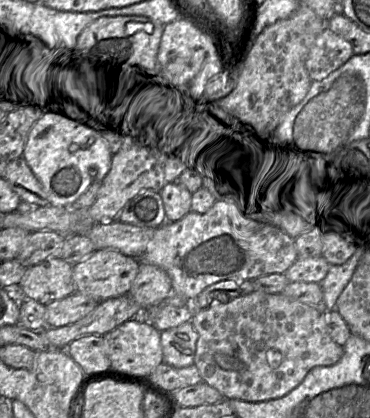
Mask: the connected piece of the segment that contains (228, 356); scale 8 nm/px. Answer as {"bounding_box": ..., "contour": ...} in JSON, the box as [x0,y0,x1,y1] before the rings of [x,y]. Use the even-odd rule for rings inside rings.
{"bounding_box":[191,291,344,402],"contour":[[[253,291],[226,303],[212,303],[203,309],[194,309],[191,322],[199,336],[194,364],[202,381],[228,400],[262,402],[281,398],[298,387],[314,367],[332,366],[344,354],[343,346],[337,344],[327,330],[326,312],[281,293]]]}

